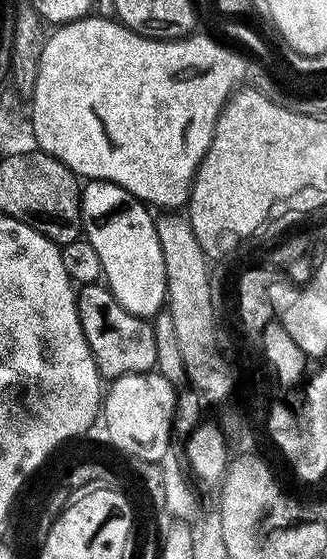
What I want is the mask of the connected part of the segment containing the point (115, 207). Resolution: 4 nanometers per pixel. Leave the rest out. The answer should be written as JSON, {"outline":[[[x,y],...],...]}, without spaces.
{"outline":[[[102,179],[86,182],[81,189],[81,226],[83,237],[95,249],[101,262],[101,273],[109,291],[132,315],[153,317],[157,310],[167,303],[165,294],[165,266],[163,249],[159,249],[159,237],[154,216],[148,215],[146,204],[135,198],[127,189],[117,183],[108,183]]]}

